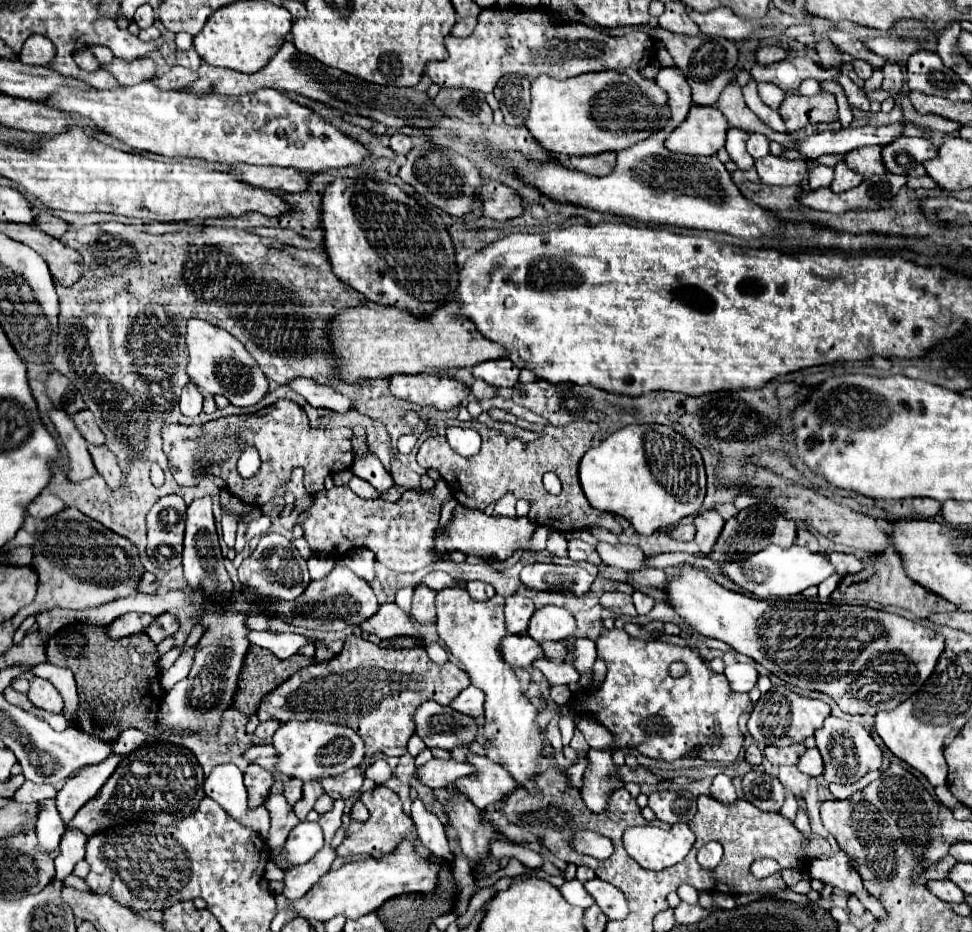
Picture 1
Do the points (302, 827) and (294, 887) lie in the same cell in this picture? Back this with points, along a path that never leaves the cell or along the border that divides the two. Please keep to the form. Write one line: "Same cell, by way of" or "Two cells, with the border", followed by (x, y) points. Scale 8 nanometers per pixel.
Two cells, with the border (285, 871), (309, 862), (326, 843)

